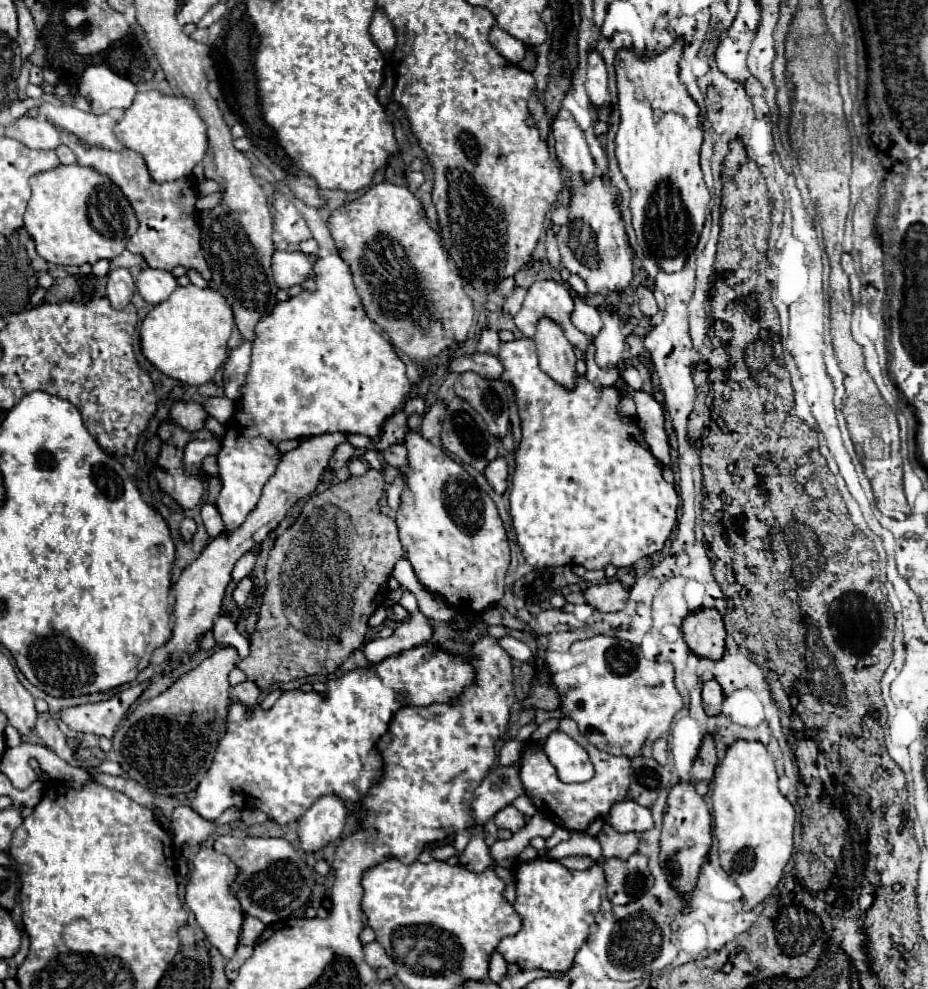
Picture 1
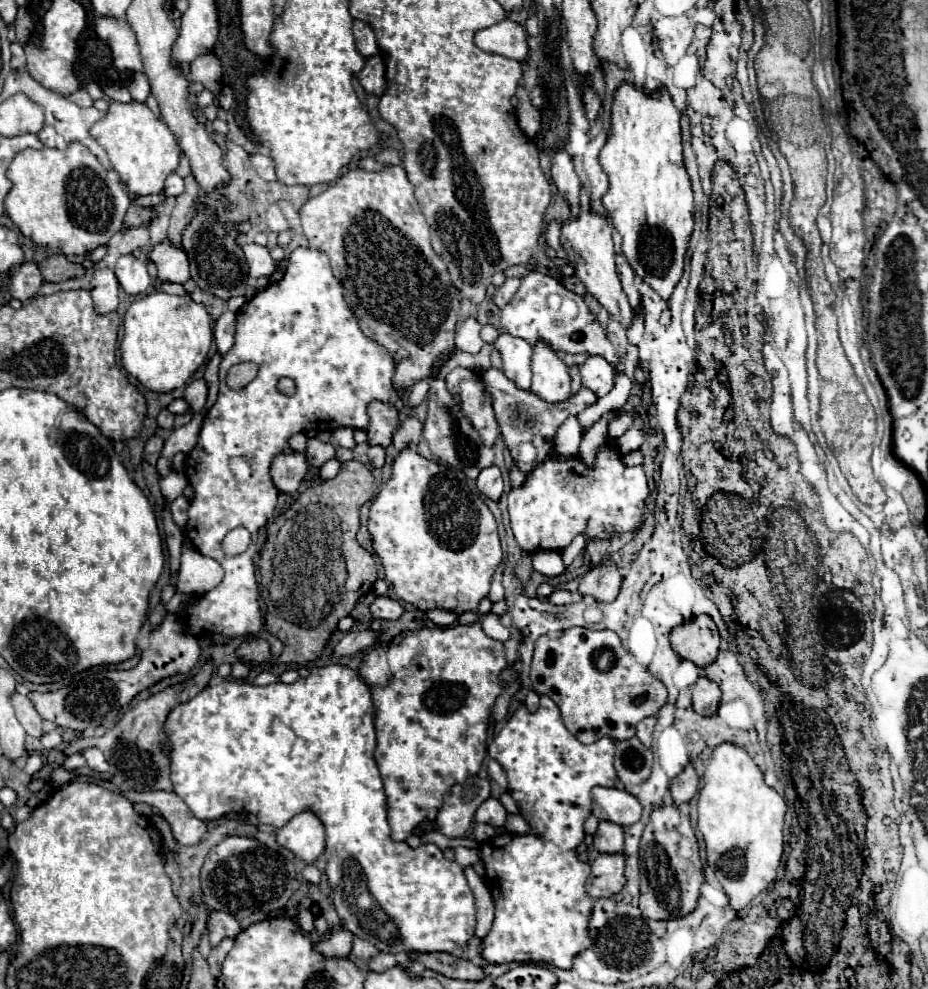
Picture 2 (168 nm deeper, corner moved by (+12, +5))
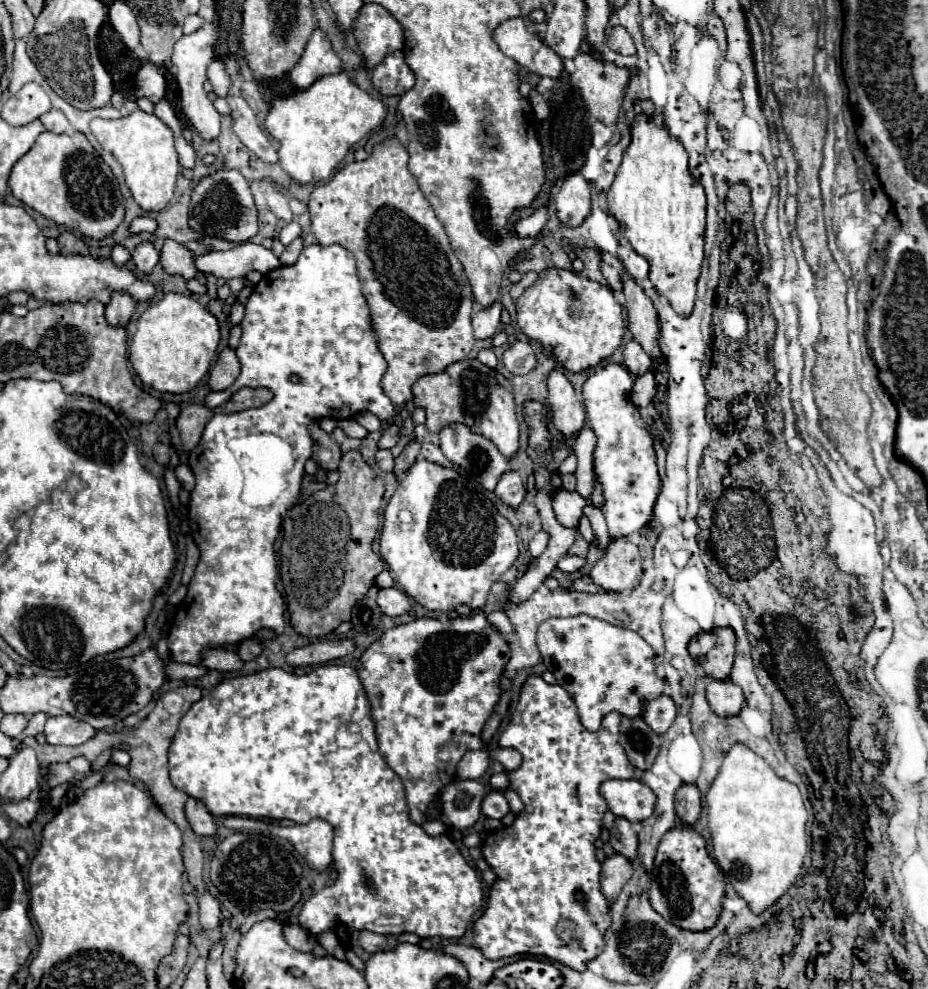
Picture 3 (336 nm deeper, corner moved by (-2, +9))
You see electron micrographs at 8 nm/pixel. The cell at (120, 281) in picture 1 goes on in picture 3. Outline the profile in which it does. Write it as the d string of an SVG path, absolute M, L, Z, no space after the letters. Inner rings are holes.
M113 293L111 303L105 307L105 319L113 327L127 327L135 311L135 303L127 293Z

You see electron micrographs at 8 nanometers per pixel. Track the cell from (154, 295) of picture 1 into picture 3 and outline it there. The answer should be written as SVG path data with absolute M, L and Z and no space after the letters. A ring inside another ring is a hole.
M143 241L133 249L133 263L141 273L149 273L159 261L159 251L155 251L151 241Z

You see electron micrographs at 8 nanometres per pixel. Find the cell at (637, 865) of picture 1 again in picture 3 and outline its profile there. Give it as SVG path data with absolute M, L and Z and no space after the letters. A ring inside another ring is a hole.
M611 855L603 861L601 867L601 891L607 897L607 901L615 901L617 895L621 893L623 885L629 881L633 875L633 863L625 859L623 855Z

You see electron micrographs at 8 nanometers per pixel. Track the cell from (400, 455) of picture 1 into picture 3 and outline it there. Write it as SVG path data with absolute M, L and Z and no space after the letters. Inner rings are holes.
M379 449L375 453L375 463L379 465L381 471L393 471L393 455L387 449Z

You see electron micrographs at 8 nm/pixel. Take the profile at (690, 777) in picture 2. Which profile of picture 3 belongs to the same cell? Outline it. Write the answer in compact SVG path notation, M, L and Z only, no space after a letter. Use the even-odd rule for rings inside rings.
M681 785L675 795L675 813L683 825L695 827L701 813L701 795L695 785Z

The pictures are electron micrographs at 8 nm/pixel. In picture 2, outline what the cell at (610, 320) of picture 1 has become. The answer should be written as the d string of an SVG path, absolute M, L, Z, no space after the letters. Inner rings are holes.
M589 355L587 361L583 363L581 371L581 381L587 389L591 389L597 397L607 395L613 389L615 381L615 371L613 367L605 361L601 355Z

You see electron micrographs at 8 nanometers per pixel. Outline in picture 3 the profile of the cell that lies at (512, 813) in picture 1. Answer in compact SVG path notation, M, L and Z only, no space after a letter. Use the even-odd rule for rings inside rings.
M489 791L487 799L483 799L481 813L491 819L503 819L509 813L509 803L501 791Z

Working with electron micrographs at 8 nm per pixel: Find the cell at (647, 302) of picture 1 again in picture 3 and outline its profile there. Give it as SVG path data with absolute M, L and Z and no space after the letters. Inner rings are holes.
M619 245L617 257L619 257L619 261L623 263L625 271L627 271L635 281L643 281L643 279L647 277L647 273L649 273L649 263L647 263L645 257L637 255L631 245Z

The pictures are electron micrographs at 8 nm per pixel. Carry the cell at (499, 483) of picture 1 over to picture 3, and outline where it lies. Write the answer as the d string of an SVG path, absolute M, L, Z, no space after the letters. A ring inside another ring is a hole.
M515 471L505 473L505 475L499 479L497 489L495 489L495 495L497 495L505 505L509 505L509 507L513 507L513 509L517 509L517 507L521 505L525 493L527 493L527 489L525 489L525 485L523 485L519 473L515 473Z

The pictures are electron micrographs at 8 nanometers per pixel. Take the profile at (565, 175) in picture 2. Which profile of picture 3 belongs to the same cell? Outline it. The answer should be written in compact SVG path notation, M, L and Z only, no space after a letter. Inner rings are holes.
M581 173L569 175L555 195L557 219L567 227L579 227L591 211L591 189Z

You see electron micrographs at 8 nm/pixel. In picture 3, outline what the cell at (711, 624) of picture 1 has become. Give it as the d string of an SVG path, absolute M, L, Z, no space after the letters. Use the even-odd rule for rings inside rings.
M729 627L701 633L691 639L689 653L709 677L723 681L735 661L735 633Z

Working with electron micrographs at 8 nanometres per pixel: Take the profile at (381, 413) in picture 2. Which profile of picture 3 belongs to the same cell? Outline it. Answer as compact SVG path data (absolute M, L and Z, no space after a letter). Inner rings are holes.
M389 425L389 427L383 431L377 447L379 447L379 449L393 449L395 443L397 443L397 439L399 439L399 427L397 427L397 425Z

